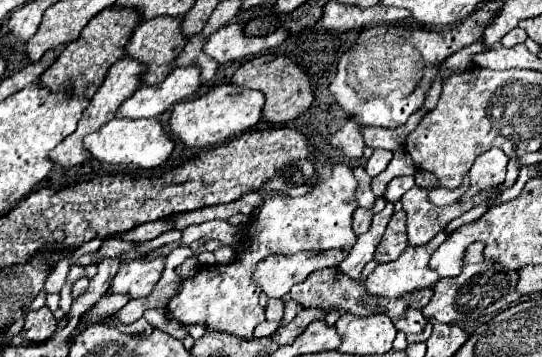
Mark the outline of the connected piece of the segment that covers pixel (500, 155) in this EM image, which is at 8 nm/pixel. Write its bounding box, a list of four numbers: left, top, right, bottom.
[462,148,508,200]

